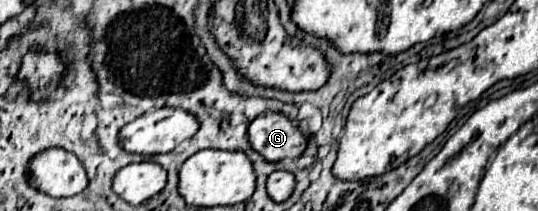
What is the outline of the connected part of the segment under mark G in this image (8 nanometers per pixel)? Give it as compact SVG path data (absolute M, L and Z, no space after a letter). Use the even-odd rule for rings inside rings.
M282 113L256 117L248 127L248 139L254 151L272 163L296 159L306 149L306 139L300 129Z

